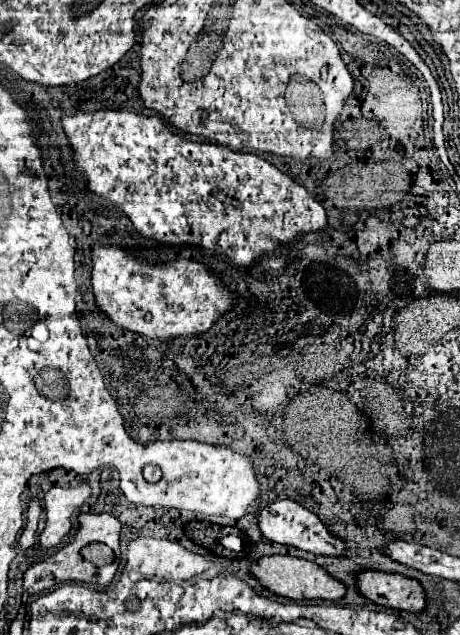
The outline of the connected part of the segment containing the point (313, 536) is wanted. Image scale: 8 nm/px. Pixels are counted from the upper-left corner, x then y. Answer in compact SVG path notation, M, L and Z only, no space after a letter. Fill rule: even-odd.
M290 499L276 501L276 503L270 503L268 507L264 507L258 513L258 525L260 525L260 531L266 539L282 543L282 545L292 545L292 547L304 549L304 551L314 553L314 555L346 557L346 553L350 549L350 545L344 539L332 535L330 529L326 527L326 523L322 523L312 511L308 511L304 505L290 501Z

